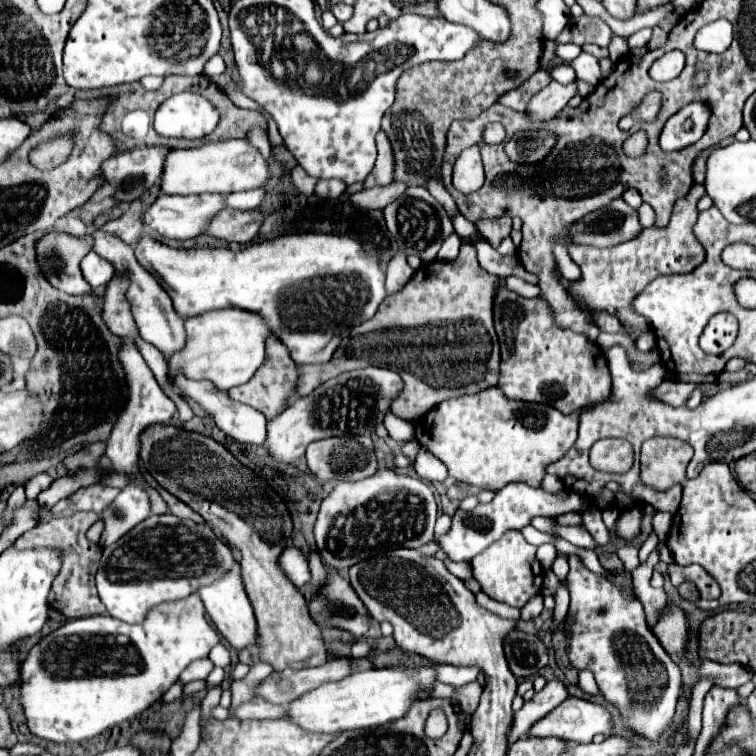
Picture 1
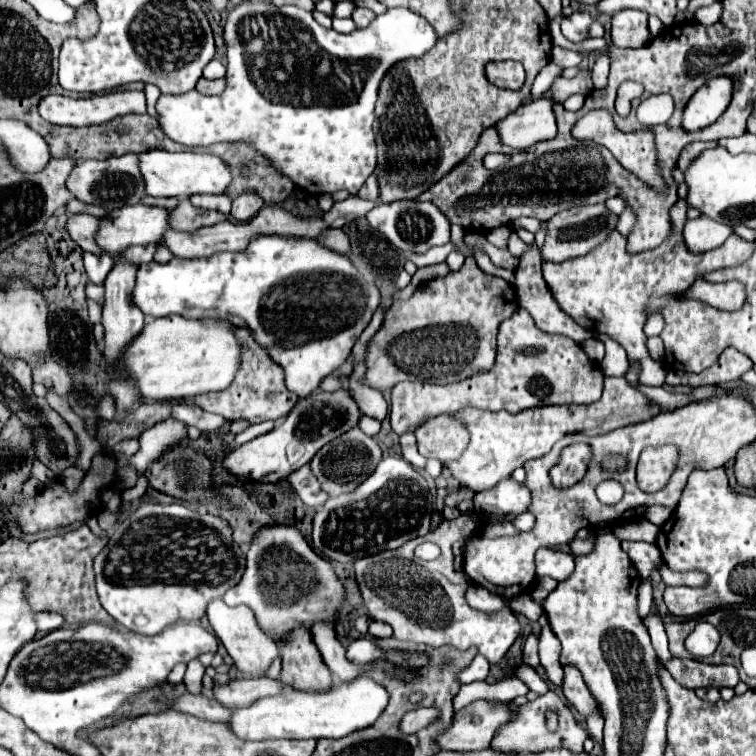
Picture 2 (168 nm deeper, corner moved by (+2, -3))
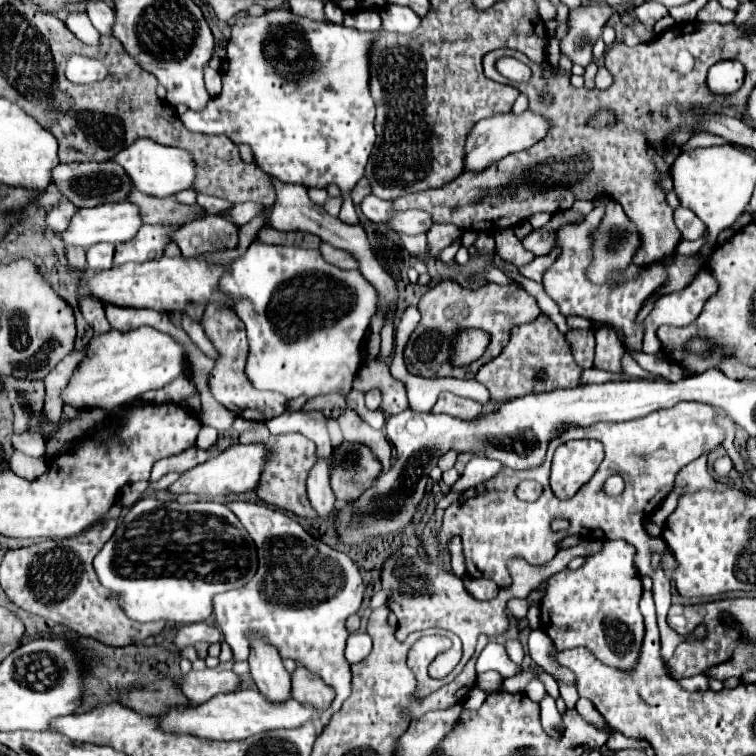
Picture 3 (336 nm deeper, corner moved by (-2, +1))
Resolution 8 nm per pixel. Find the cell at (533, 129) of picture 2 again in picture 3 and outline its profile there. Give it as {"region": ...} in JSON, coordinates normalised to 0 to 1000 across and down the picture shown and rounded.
{"region":[[[694,146],[692,151],[657,151],[649,156],[642,156],[639,161],[634,161],[615,190],[615,225],[623,228],[634,228],[639,222],[644,222],[649,214],[657,214],[663,209],[668,209],[676,201],[689,201],[697,198],[700,193],[705,193],[708,188],[716,188],[724,180],[724,172],[729,169],[729,159],[718,151],[710,151],[705,146]]]}

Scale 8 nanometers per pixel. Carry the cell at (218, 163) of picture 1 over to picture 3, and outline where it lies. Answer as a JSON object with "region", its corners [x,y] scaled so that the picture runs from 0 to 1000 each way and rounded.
{"region":[[[194,183],[179,185],[171,196],[163,196],[149,212],[168,225],[179,249],[197,259],[208,259],[208,262],[229,259],[231,254],[255,249],[255,241],[258,241],[261,214],[258,214],[258,209],[253,209],[253,204],[247,198],[216,193],[216,190],[208,190]]]}

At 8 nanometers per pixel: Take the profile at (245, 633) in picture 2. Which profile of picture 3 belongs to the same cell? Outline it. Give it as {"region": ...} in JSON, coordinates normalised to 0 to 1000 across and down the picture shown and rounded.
{"region":[[[332,839],[332,865],[327,876],[343,915],[353,926],[374,929],[385,921],[385,894],[377,886],[369,862],[343,839]]]}

